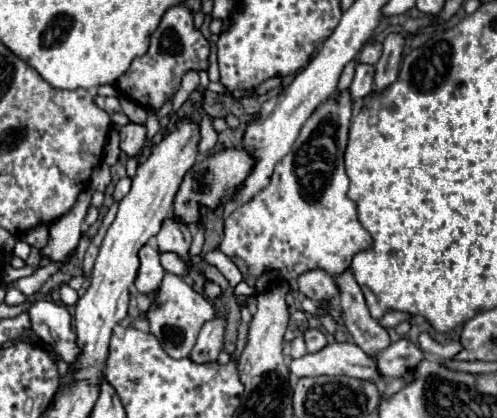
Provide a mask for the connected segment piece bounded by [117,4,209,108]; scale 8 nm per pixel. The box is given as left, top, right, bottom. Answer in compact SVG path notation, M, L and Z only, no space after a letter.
M175 4L163 14L155 34L151 36L151 46L147 54L131 62L129 70L121 74L121 78L117 80L117 88L123 96L131 100L135 98L133 102L145 108L161 108L163 102L177 92L183 74L191 68L193 70L207 68L207 58L209 58L209 42L203 38L201 32L195 32L193 14L185 4Z

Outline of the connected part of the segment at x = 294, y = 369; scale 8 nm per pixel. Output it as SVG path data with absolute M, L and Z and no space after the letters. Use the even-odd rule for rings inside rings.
M353 342L327 344L323 350L315 354L305 354L303 358L291 360L289 370L299 378L321 376L321 374L329 374L329 376L345 374L369 382L379 380L379 368L375 368L375 360L371 360L371 356L365 354Z

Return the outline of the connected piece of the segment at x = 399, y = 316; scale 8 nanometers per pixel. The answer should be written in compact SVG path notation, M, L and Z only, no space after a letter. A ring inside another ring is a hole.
M387 312L387 314L379 320L379 324L383 324L385 328L393 328L393 326L397 326L397 324L403 322L403 320L409 320L409 314L405 314L405 312Z

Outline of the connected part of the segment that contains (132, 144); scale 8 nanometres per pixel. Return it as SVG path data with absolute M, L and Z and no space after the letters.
M129 122L129 124L121 126L121 150L127 156L137 154L145 144L145 134L147 134L147 128L143 124Z

